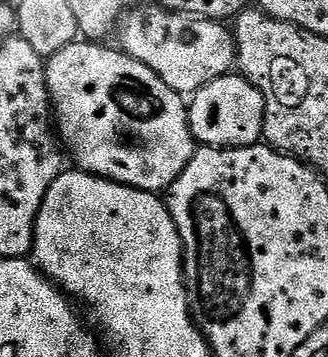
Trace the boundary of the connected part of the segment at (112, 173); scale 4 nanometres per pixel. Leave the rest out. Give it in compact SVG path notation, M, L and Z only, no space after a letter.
M75 42L46 60L44 73L48 98L52 102L59 139L67 155L76 159L75 167L79 171L143 192L163 193L178 178L178 174L186 170L198 147L188 125L185 97L170 90L170 86L166 86L166 82L150 70L150 66L138 62L123 50L104 47L108 46L100 42Z

